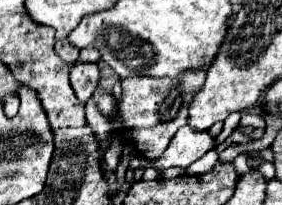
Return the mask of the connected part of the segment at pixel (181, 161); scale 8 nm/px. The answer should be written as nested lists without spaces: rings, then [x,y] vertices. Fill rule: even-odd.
[[[185,125],[171,139],[169,147],[165,149],[165,155],[153,159],[153,161],[135,156],[130,161],[129,167],[132,170],[153,167],[159,171],[169,169],[169,167],[187,169],[191,163],[195,163],[199,157],[203,157],[213,147],[215,147],[215,137],[211,137],[207,131],[203,131],[203,133],[189,131],[189,125]]]

